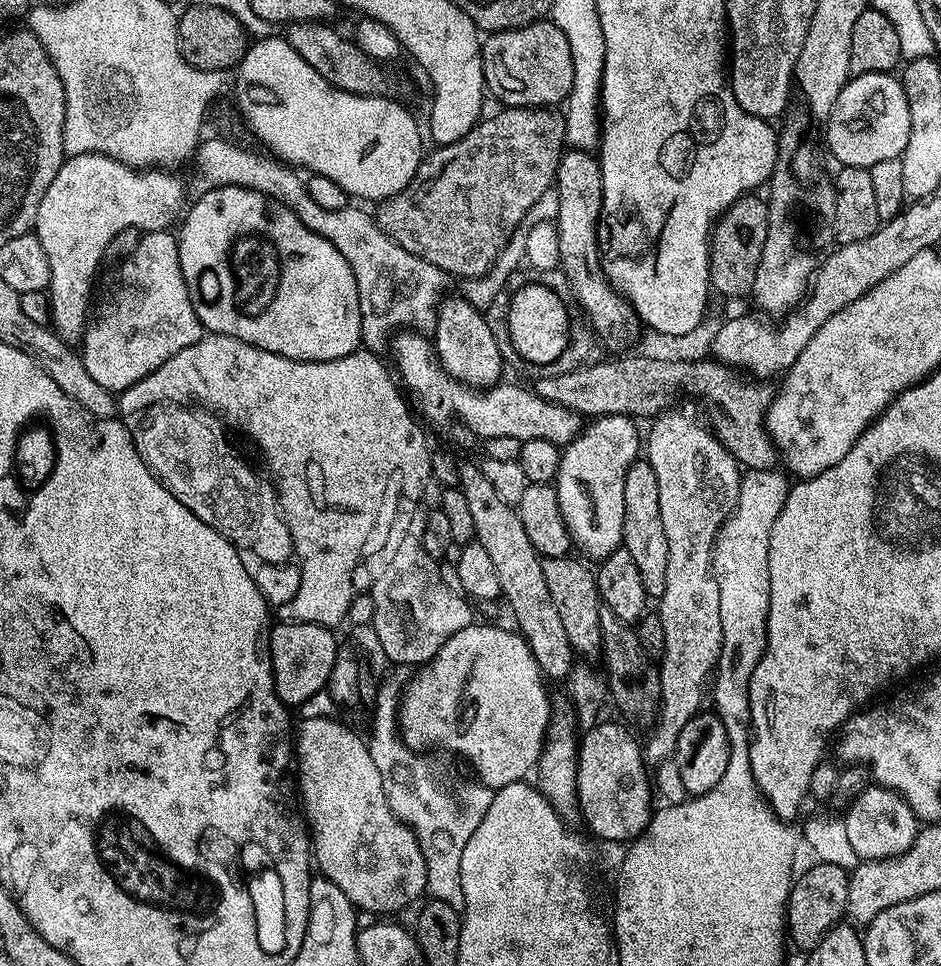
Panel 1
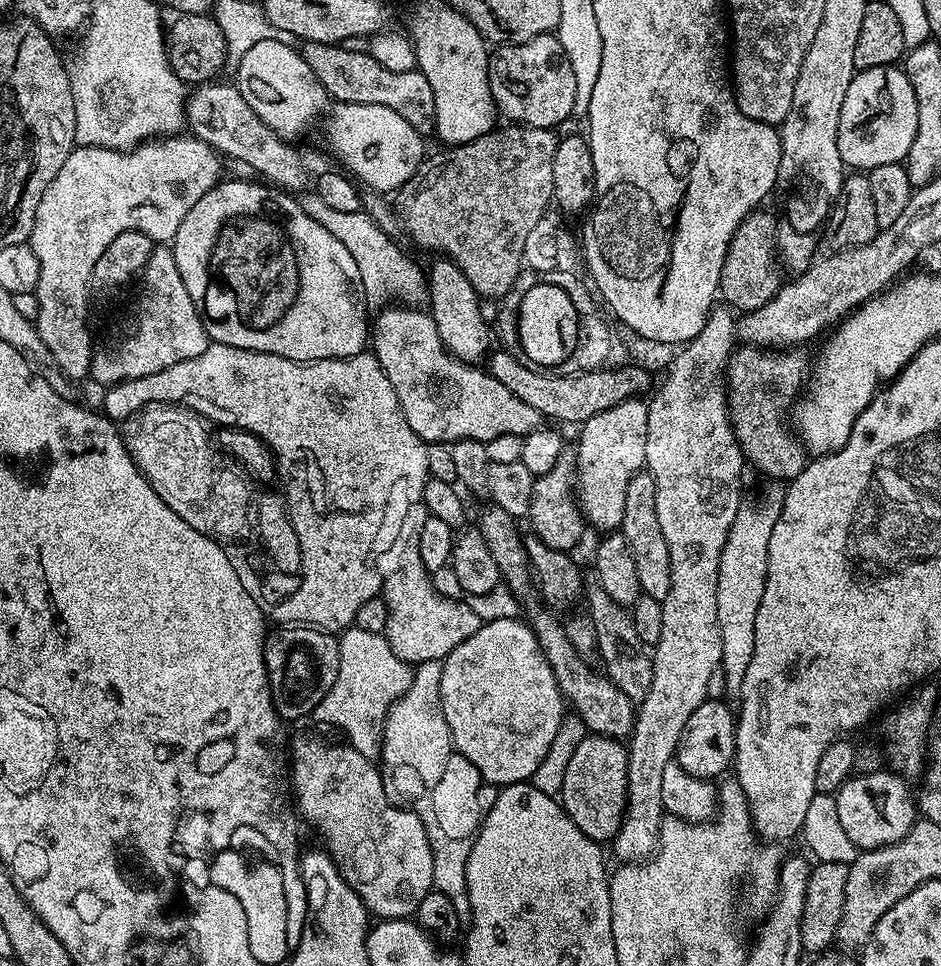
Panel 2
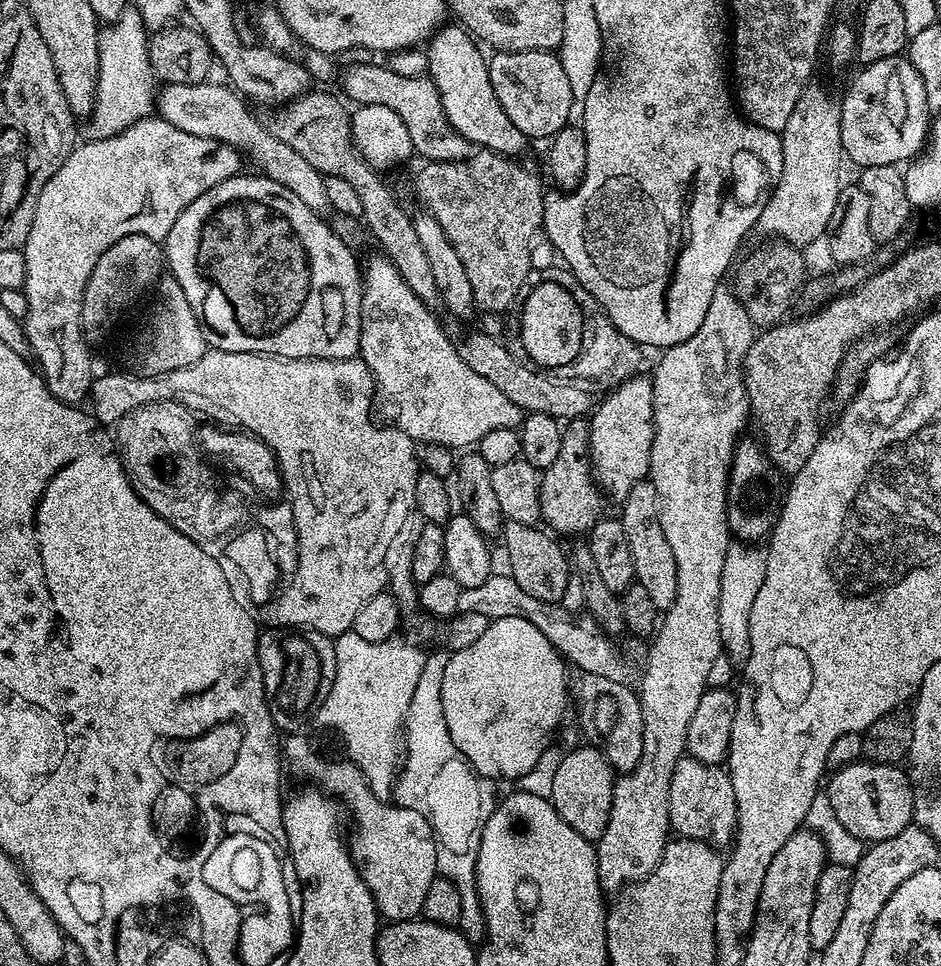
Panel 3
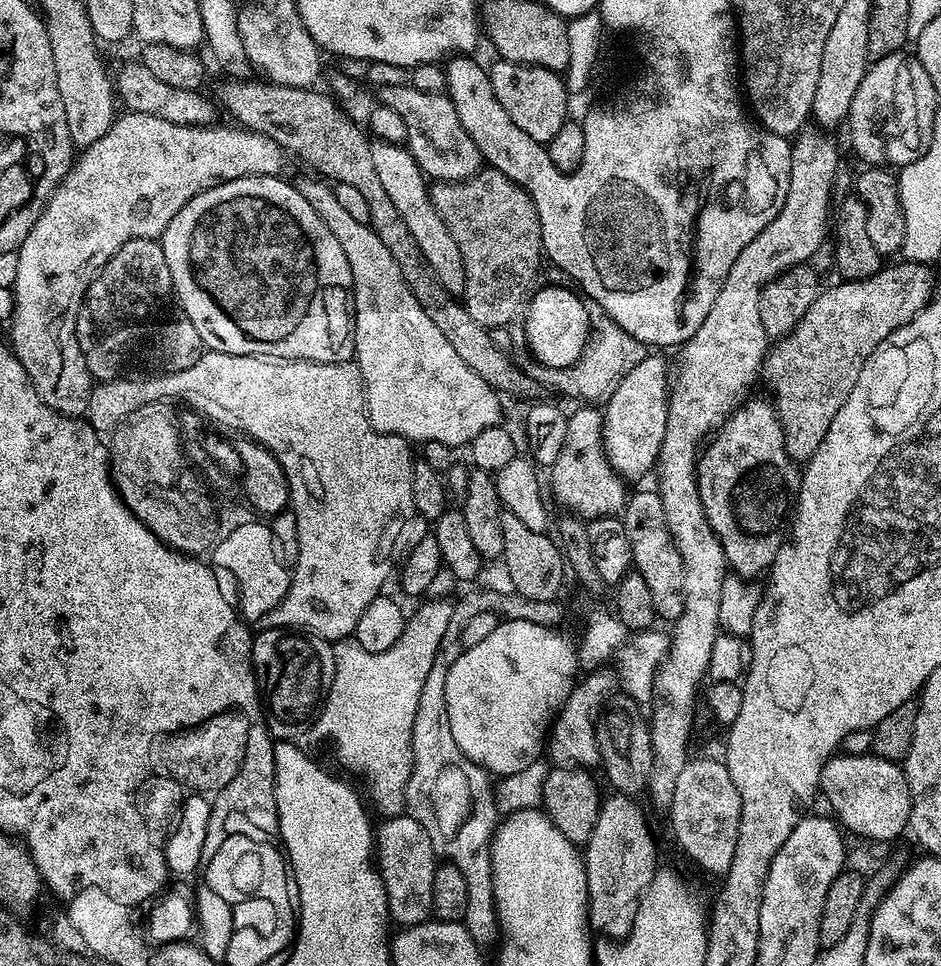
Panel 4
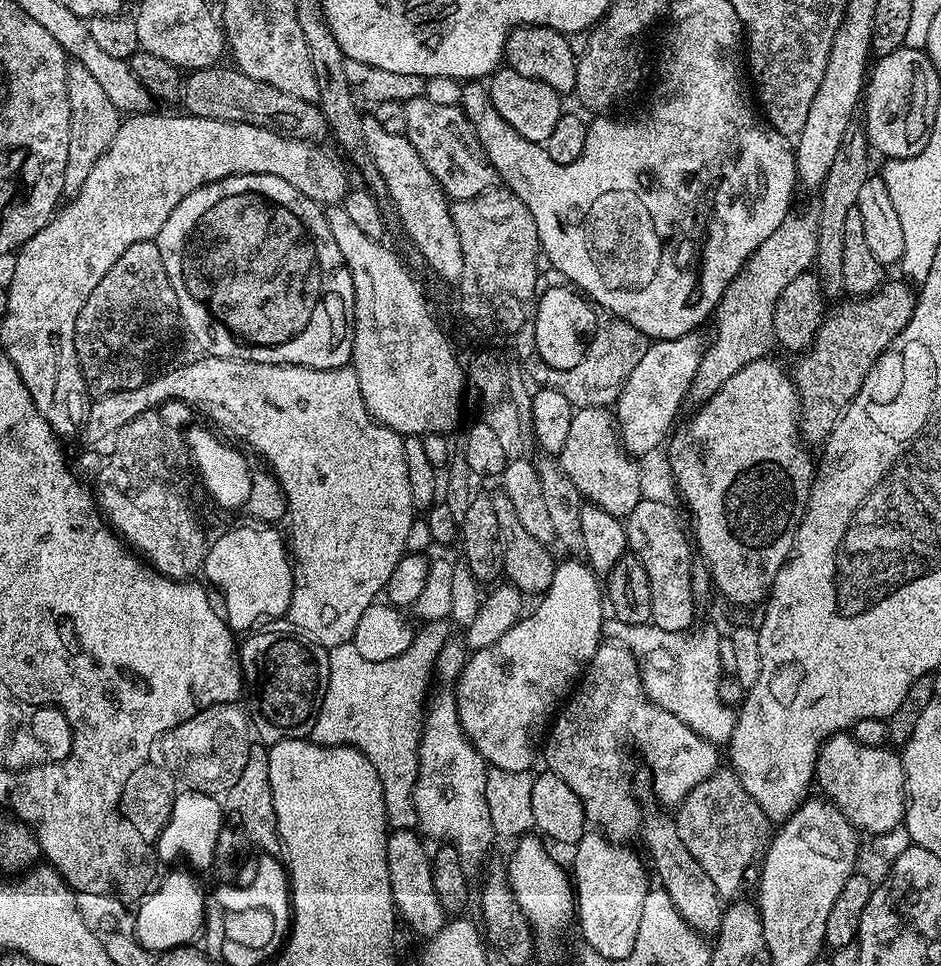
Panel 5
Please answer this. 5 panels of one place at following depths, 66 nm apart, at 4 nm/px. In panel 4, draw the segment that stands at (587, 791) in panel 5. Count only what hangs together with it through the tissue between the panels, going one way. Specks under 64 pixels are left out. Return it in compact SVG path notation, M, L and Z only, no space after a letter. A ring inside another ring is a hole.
M604 666L599 670L587 673L584 681L573 687L572 692L566 698L566 702L556 713L556 719L552 722L550 735L546 740L547 755L552 755L551 763L562 768L591 769L591 764L601 763L600 747L597 744L596 725L601 715L604 703L612 696L612 691L618 688L618 676L611 667Z

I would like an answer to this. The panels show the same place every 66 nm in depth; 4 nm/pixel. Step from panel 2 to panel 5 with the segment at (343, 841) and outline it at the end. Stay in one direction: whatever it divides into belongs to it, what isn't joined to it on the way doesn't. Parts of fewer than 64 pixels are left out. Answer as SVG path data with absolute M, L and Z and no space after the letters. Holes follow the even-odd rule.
M393 831L388 838L388 869L399 919L403 923L405 920L420 935L420 938L427 938L436 936L438 930L444 928L446 913L434 890L430 852L429 849L424 849L423 842L425 843L415 831Z

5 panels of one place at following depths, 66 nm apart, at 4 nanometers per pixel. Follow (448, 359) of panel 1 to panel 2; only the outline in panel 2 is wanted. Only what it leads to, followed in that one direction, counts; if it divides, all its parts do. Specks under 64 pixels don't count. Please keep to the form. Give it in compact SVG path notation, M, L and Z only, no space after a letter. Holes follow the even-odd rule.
M436 258L432 264L432 272L427 273L428 294L427 303L432 303L430 315L438 338L442 338L444 349L448 351L455 360L463 364L476 366L489 355L488 338L490 340L490 324L480 313L482 298L474 290L470 278L458 270L453 260L447 258ZM481 359L481 360L480 360Z

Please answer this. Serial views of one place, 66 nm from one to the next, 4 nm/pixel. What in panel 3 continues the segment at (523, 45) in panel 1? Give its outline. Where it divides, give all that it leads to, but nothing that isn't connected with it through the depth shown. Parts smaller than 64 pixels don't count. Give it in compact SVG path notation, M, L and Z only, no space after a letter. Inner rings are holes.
M493 51L491 55L487 57L490 86L494 86L494 94L498 94L506 118L514 122L524 136L544 142L558 134L558 130L569 127L574 97L566 70L562 70L562 62L555 51Z

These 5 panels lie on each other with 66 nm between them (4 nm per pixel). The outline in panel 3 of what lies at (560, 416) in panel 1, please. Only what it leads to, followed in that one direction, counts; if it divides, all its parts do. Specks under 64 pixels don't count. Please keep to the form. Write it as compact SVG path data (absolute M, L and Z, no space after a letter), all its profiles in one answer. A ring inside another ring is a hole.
M375 254L363 269L362 310L360 311L359 359L366 362L372 372L375 395L378 397L378 412L388 416L392 412L395 427L400 428L410 439L425 444L441 444L453 450L468 450L479 445L490 430L516 428L522 420L522 409L514 406L498 386L486 382L482 374L474 374L458 354L453 337L444 333L436 321L437 313L420 301L418 294L406 286L402 274L383 254Z

